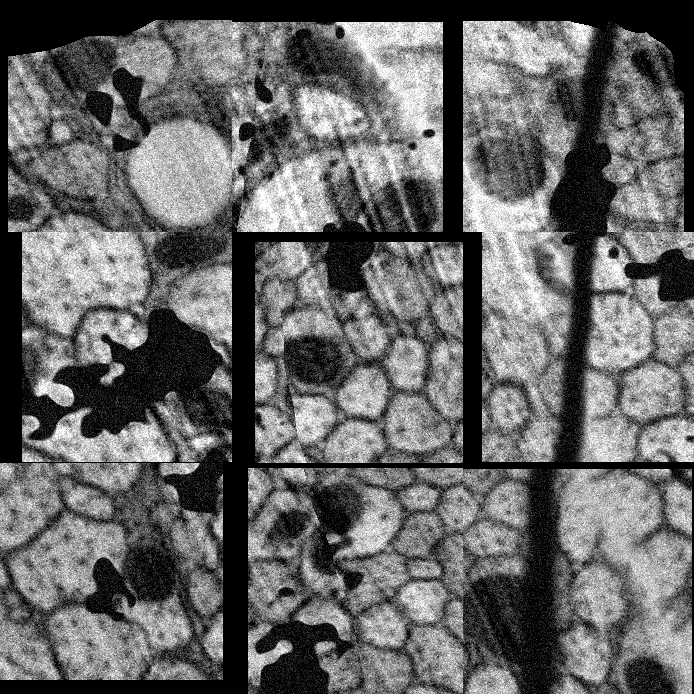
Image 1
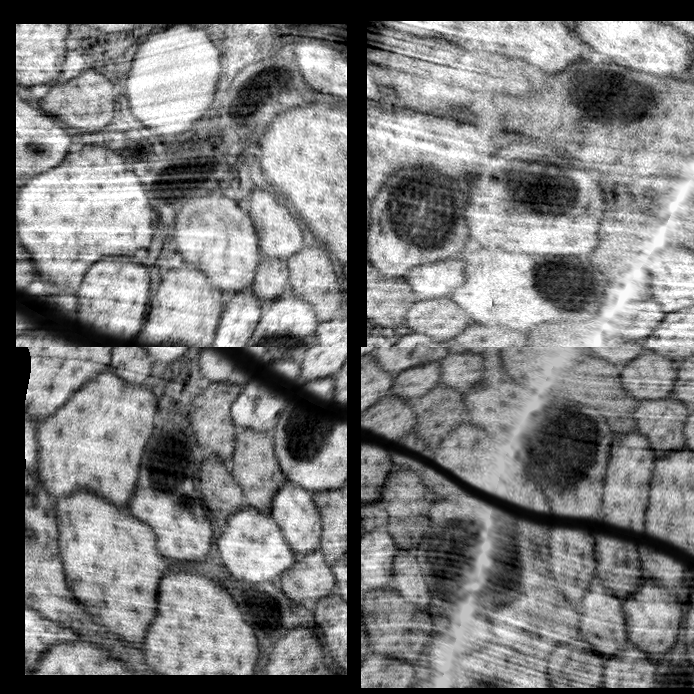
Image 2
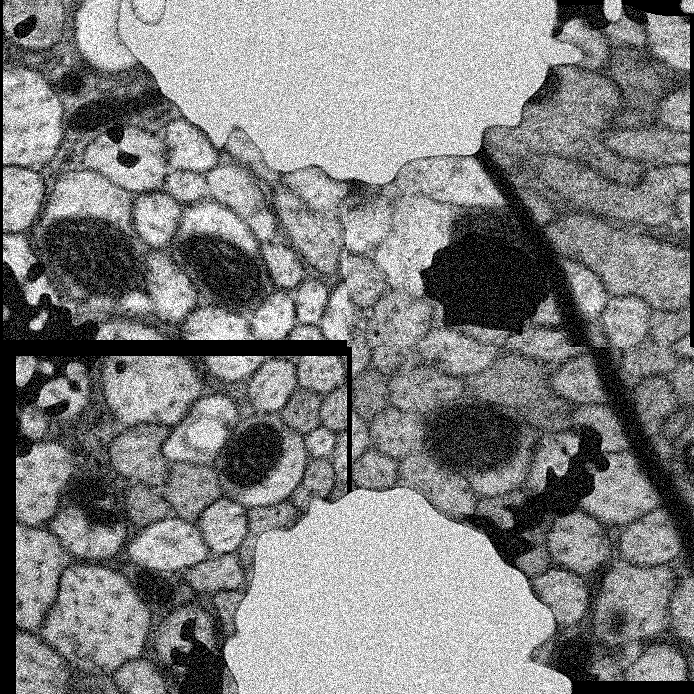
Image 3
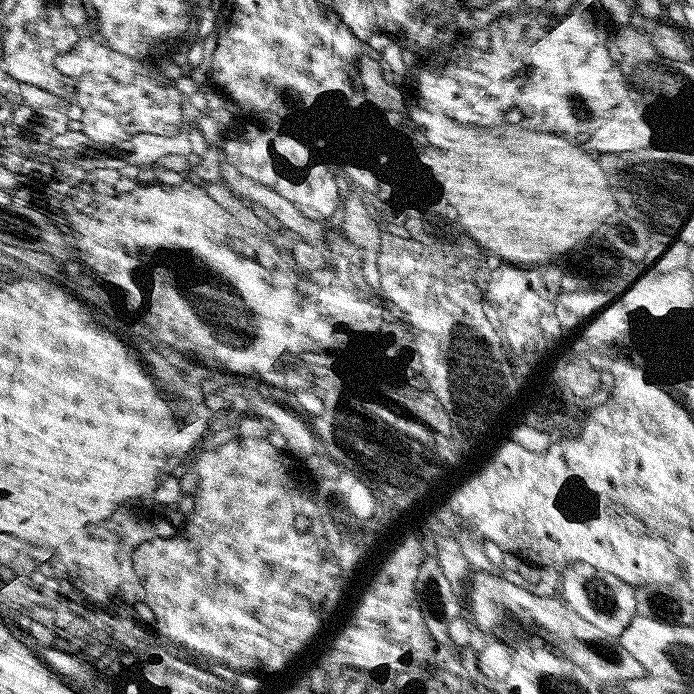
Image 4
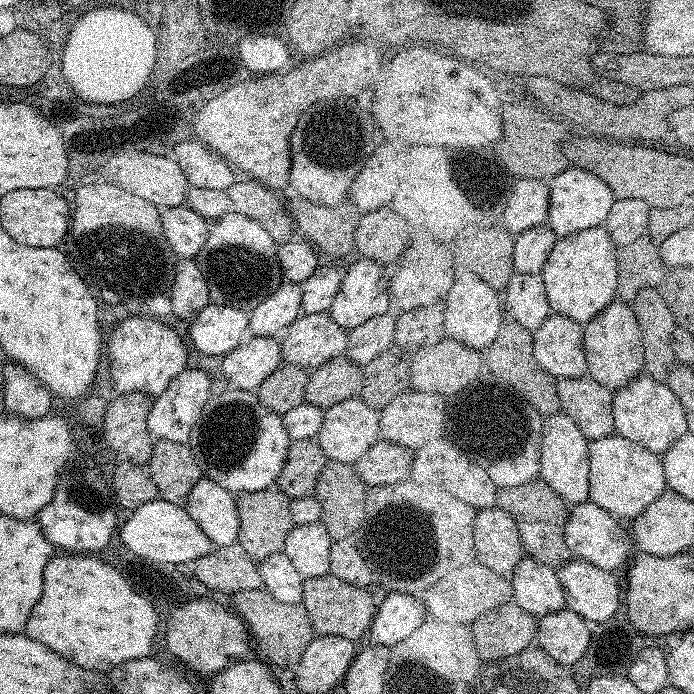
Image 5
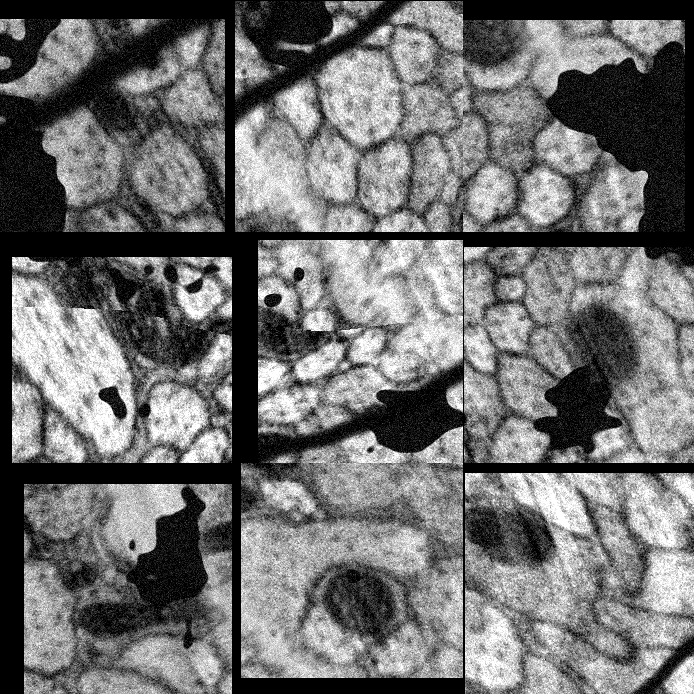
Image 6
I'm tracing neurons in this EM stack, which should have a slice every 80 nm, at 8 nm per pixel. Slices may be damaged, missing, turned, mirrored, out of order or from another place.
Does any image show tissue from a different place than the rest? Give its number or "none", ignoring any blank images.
4

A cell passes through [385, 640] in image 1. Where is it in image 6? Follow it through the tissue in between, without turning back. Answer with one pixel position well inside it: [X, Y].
[478, 351]

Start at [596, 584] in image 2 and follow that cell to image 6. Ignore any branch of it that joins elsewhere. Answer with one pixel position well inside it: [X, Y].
[492, 194]

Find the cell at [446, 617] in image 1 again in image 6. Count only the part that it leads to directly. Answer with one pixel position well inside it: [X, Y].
[543, 347]

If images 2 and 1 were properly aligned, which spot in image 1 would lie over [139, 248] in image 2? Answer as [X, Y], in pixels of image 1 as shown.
[137, 306]

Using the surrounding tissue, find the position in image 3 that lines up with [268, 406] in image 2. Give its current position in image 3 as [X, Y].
[204, 443]

